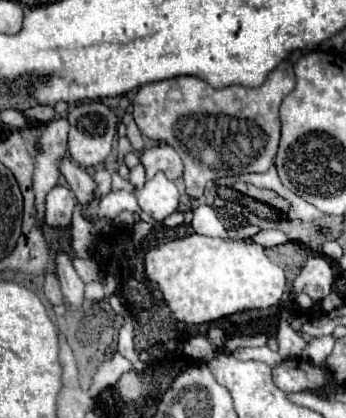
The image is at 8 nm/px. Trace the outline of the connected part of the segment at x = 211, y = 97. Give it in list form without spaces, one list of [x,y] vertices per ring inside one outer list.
[[[281,61],[259,87],[231,85],[225,89],[213,89],[199,77],[173,77],[165,81],[155,81],[139,87],[133,99],[133,119],[143,135],[155,141],[171,145],[183,161],[185,191],[189,197],[201,197],[207,181],[215,181],[229,175],[241,173],[265,173],[275,159],[279,145],[279,105],[287,93],[295,87],[295,73],[289,61]]]

